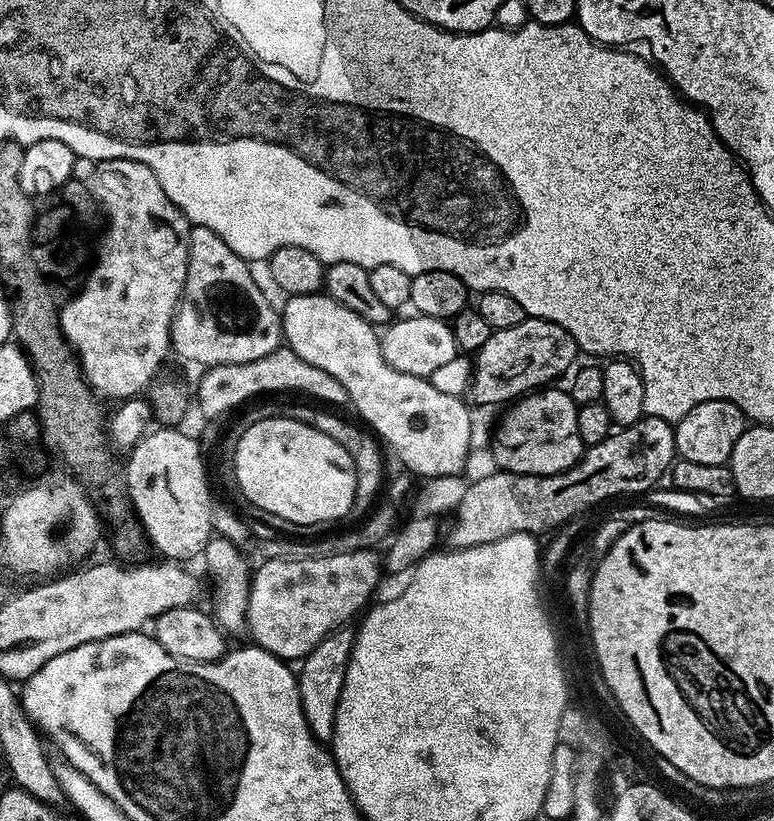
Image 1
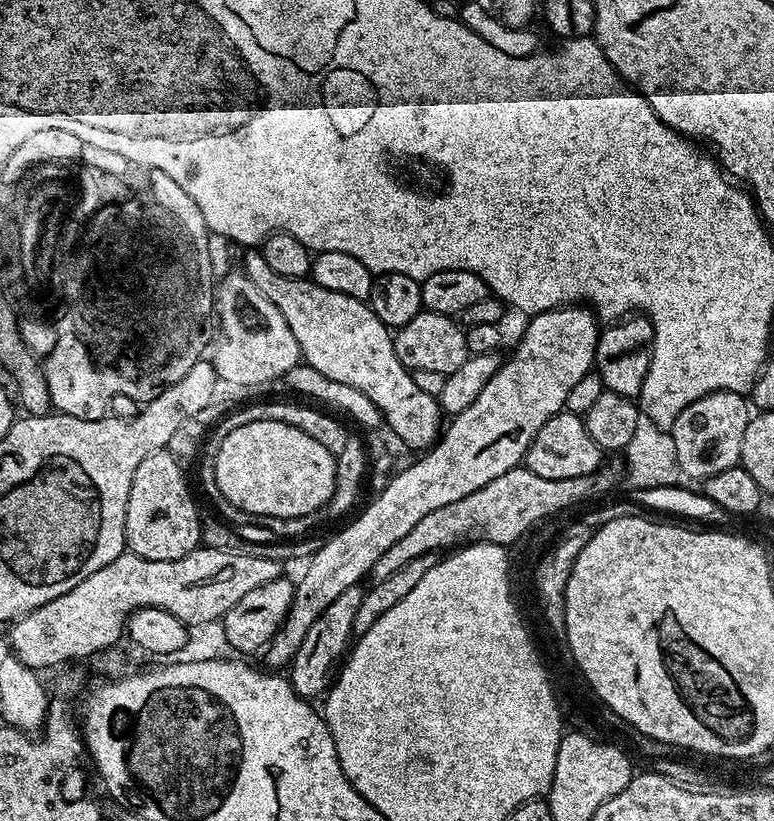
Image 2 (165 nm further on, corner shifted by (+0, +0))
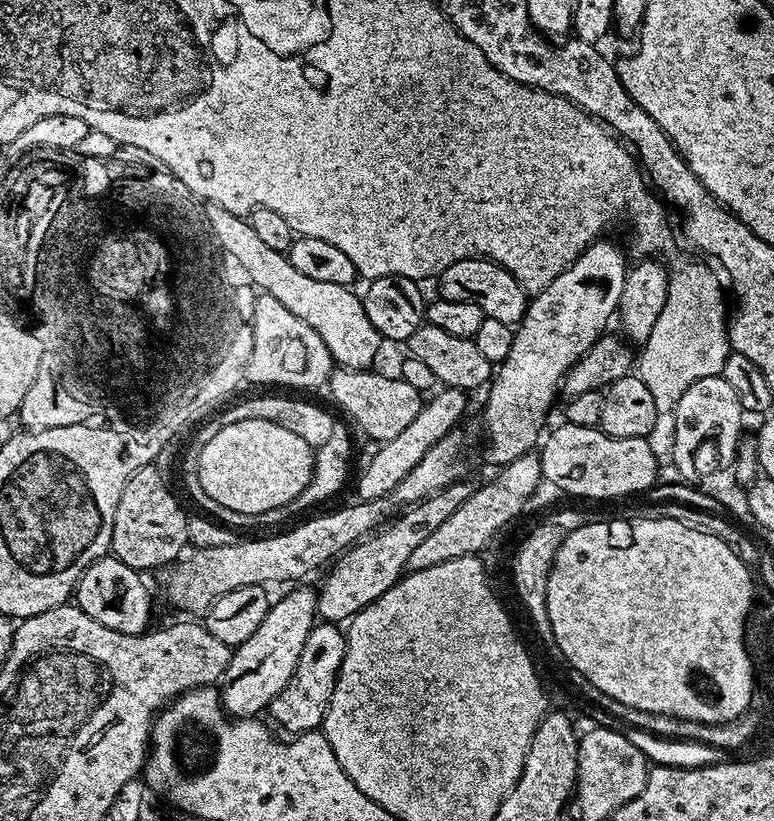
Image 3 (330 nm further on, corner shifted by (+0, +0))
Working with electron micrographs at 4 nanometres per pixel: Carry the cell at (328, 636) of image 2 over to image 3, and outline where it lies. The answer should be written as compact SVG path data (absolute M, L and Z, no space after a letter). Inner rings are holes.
M327 622L313 624L310 638L306 638L306 646L302 646L302 658L298 658L298 666L290 682L282 694L272 699L270 713L273 725L281 724L286 731L292 732L288 734L315 732L323 725L347 645L348 637L337 625Z

